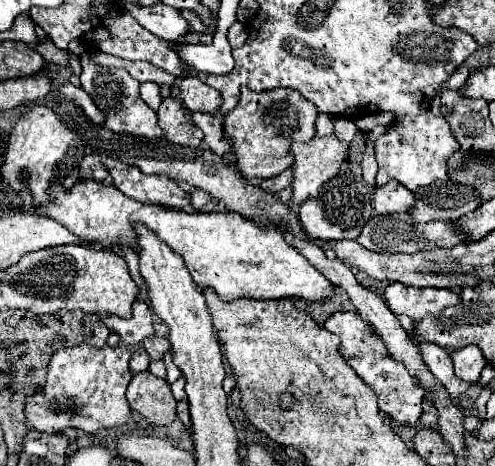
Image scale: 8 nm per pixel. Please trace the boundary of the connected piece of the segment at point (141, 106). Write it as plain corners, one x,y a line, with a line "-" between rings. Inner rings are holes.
88,53
82,55
80,81
82,81
82,89
106,113
106,123
104,125
110,127
110,131
144,135
148,139
154,139
154,137
162,135
162,129
158,127
158,115
154,113
162,103
160,87
156,83
140,83
140,93
138,93
138,83
136,83
136,79
130,77
128,71
124,71
124,69
106,69
106,67
102,69
102,67
98,67
90,61
-
140,95
146,103
140,99

